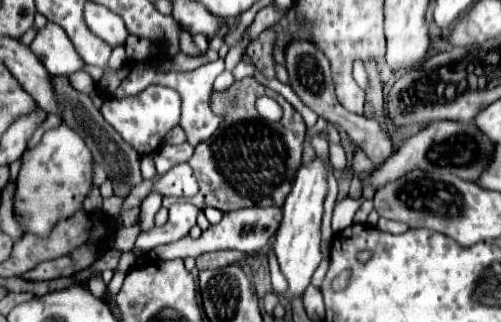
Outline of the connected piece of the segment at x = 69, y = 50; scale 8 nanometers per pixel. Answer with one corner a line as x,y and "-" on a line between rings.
47,24
43,30
39,30
31,42
31,50
37,54
43,66
57,76
69,76
85,66
83,58
75,52
71,40
57,24

